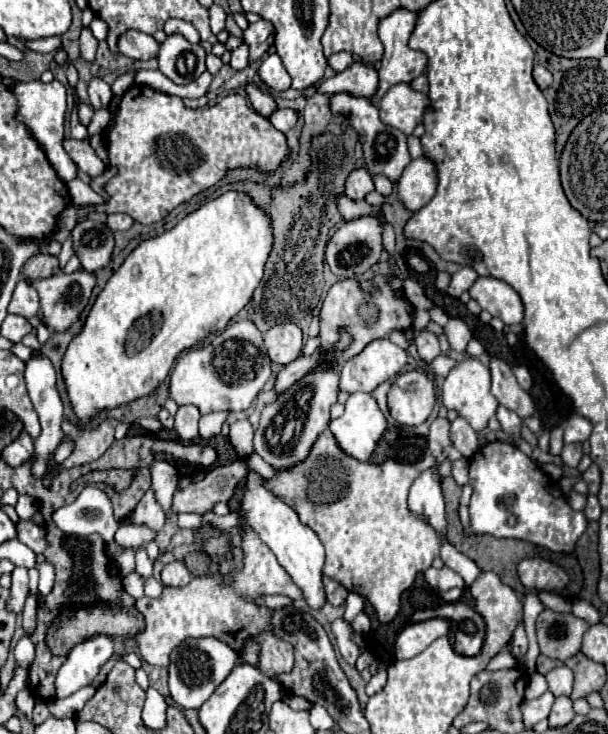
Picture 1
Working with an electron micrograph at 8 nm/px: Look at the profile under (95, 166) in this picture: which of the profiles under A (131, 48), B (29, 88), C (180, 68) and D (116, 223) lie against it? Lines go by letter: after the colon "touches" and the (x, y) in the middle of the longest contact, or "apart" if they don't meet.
A: apart
B: touches (68, 154)
C: apart
D: apart

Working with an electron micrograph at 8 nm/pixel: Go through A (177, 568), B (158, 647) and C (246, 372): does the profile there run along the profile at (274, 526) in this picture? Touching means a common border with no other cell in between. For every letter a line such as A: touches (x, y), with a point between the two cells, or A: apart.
A: apart
B: touches (292, 580)
C: apart

